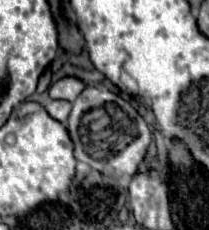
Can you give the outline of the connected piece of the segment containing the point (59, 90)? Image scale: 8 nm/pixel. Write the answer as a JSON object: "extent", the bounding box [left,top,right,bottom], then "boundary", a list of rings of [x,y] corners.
{"extent":[50,78,84,102],"boundary":[[[64,78],[64,80],[58,80],[56,84],[50,86],[50,98],[74,102],[82,90],[84,90],[84,84],[80,80]]]}

